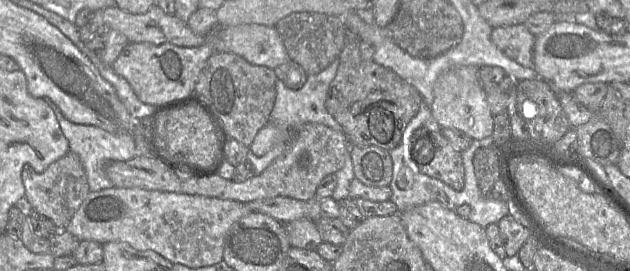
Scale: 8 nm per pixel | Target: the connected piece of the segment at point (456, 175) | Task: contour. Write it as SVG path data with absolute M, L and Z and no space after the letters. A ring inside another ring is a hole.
M426 123L411 135L411 157L419 171L438 179L456 191L464 187L461 152L442 135L441 128Z

